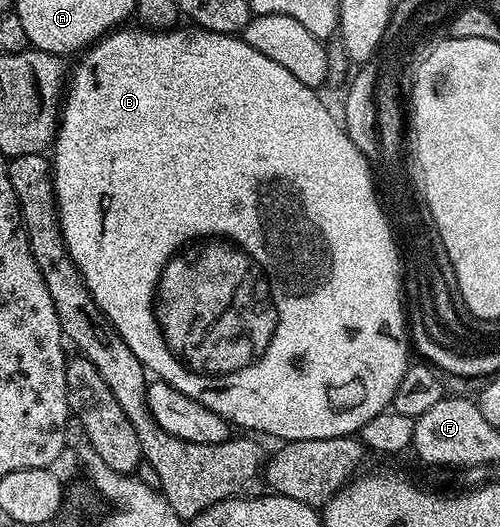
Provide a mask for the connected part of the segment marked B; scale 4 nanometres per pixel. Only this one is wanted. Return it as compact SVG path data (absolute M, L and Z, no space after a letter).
M135 25L135 28L133 28L133 29L132 29L132 31L123 31L123 30L127 30L127 29L116 29L116 30L114 30L114 31L112 31L112 32L111 32L111 34L110 34L110 35L105 35L105 36L103 36L103 38L102 38L102 39L100 39L100 40L99 40L99 42L97 42L97 43L92 43L92 44L91 44L91 46L90 46L90 47L88 47L88 48L86 48L86 50L84 50L84 51L83 51L83 52L82 52L82 54L80 54L80 55L79 55L79 56L78 56L78 59L77 59L77 62L76 62L76 63L75 63L75 64L74 64L74 67L73 67L73 70L74 70L74 71L76 71L76 72L77 72L77 74L78 74L78 75L79 75L79 81L81 81L81 79L83 79L83 77L85 77L85 67L87 67L87 83L79 83L79 99L71 99L71 98L69 98L69 97L68 97L68 95L66 95L66 94L64 94L64 95L63 95L63 97L62 97L62 102L61 102L61 114L60 114L60 117L59 117L59 130L58 130L58 131L56 131L56 132L55 132L55 137L54 137L54 140L53 140L53 152L54 152L54 151L55 151L55 155L54 155L54 154L53 154L53 162L52 162L52 164L51 164L51 177L52 177L52 180L53 180L53 182L54 182L54 185L55 185L55 207L56 207L56 208L57 208L57 209L58 209L58 210L59 210L59 228L60 228L60 229L61 229L61 233L62 233L62 234L63 234L63 240L64 240L64 241L65 241L65 245L66 245L66 246L67 246L67 251L68 251L68 252L69 252L69 254L70 254L70 255L71 255L71 260L72 260L72 261L73 261L73 262L74 262L74 263L75 263L75 264L76 264L76 265L77 265L77 269L78 269L78 270L79 270L79 272L80 272L80 273L81 273L81 277L82 277L82 278L83 278L83 283L84 283L84 284L85 284L85 286L86 286L86 287L87 287L87 288L88 288L88 289L89 289L89 293L90 293L90 294L91 294L91 297L92 297L92 299L94 299L94 300L95 300L95 303L96 303L96 304L97 304L97 306L99 306L99 307L100 307L100 309L102 309L102 310L103 310L103 313L104 313L104 315L106 315L106 316L107 316L107 319L108 319L108 321L109 321L109 322L111 322L111 326L112 326L112 327L114 327L114 329L115 329L115 331L116 331L116 332L117 332L117 334L118 334L118 335L120 335L120 337L121 337L121 338L123 338L123 340L125 340L125 341L126 341L126 342L127 342L127 344L128 344L128 345L129 345L129 349L133 349L133 353L134 353L134 354L135 354L135 355L136 355L136 357L137 357L137 358L139 358L139 360L140 360L140 361L141 361L141 362L143 362L143 366L144 366L144 367L146 367L146 368L147 368L147 370L148 370L148 372L150 372L150 374L151 374L151 375L152 375L152 376L154 376L154 378L155 378L155 379L156 379L156 380L159 380L159 381L162 381L162 382L165 382L165 383L170 383L170 385L171 385L171 387L173 387L173 388L175 388L175 389L177 389L177 390L178 390L178 391L181 391L181 392L183 392L183 393L185 393L185 395L186 395L186 396L187 396L187 397L193 397L193 401L197 401L197 402L198 402L198 403L200 403L200 404L201 404L201 405L205 405L205 407L206 407L206 408L207 408L207 409L213 409L213 411L214 411L214 412L215 412L215 413L217 413L217 414L218 414L218 415L220 415L220 416L221 416L221 417L225 417L225 418L226 418L226 419L227 419L227 422L228 422L228 423L230 423L230 424L232 424L232 425L234 425L234 426L235 426L235 427L236 427L236 428L239 428L239 427L244 427L244 429L245 429L245 430L247 430L247 431L244 431L244 432L247 432L247 433L255 433L255 432L251 432L251 431L260 431L260 433L261 433L261 434L263 434L263 435L272 435L272 437L273 437L273 438L275 438L275 439L279 439L279 440L278 440L278 441L294 441L294 440L297 440L297 439L341 439L341 438L344 438L344 437L351 437L351 436L354 436L354 435L355 435L355 434L356 434L356 433L358 433L358 431L359 431L359 430L361 430L361 429L362 429L362 427L363 427L363 426L364 426L364 425L365 425L365 421L373 421L373 417L377 417L377 413L381 413L381 412L382 412L382 411L386 411L386 410L388 410L388 408L390 408L390 407L391 407L391 402L392 402L392 401L393 401L393 397L394 397L394 396L395 396L395 394L396 394L396 393L397 393L397 385L401 385L401 377L405 377L405 373L406 373L406 372L407 372L407 369L408 369L408 366L409 366L409 358L408 358L408 359L407 359L407 335L408 335L408 336L409 336L409 319L408 319L408 316L407 316L407 315L406 315L406 314L405 314L405 298L404 298L404 287L403 287L403 284L401 284L401 283L400 283L400 282L395 282L395 281L394 281L394 280L393 280L393 276L394 276L394 274L395 274L395 269L396 269L396 267L397 267L397 262L396 262L396 255L395 255L395 250L394 250L394 249L393 249L393 248L392 248L392 242L391 242L391 239L390 239L390 238L388 238L388 231L387 231L387 227L384 227L384 224L383 224L383 219L382 219L382 218L380 218L380 217L378 217L378 216L377 216L377 214L373 214L373 213L371 213L371 212L370 212L370 211L369 211L369 208L370 208L370 207L372 207L372 205L373 205L373 204L374 204L374 200L373 200L373 199L372 199L372 195L371 195L371 190L373 190L373 188L374 188L374 187L368 187L368 188L365 188L365 181L363 181L363 179L359 179L359 167L357 167L357 175L351 175L351 155L317 155L317 143L313 143L313 139L303 139L303 125L287 125L287 121L271 121L271 99L312 99L312 97L314 97L314 95L315 95L315 94L316 94L316 92L315 92L315 91L314 91L314 90L312 90L312 88L310 88L310 87L306 87L306 86L305 86L305 85L301 85L301 81L297 81L297 77L293 77L293 73L289 73L289 69L285 69L285 68L284 68L284 67L282 67L282 65L277 65L277 61L269 61L269 57L265 57L265 56L263 56L263 55L262 55L262 53L257 53L257 49L253 49L253 45L249 45L249 44L248 44L248 43L247 43L247 42L246 42L246 41L245 41L245 40L243 40L243 38L242 38L242 37L240 37L240 36L239 36L239 35L238 35L238 34L233 34L233 35L222 35L222 34L221 34L221 33L217 33L217 32L216 32L216 31L207 31L207 30L206 30L206 29L205 29L205 28L204 28L204 27L197 27L197 26L194 26L194 25L186 25L186 26L187 26L187 27L183 27L183 26L184 26L184 25L179 25L179 26L176 26L176 27L175 27L175 28L174 28L174 29L144 29L144 28L143 28L143 27L142 27L142 26L139 26L139 25Z

